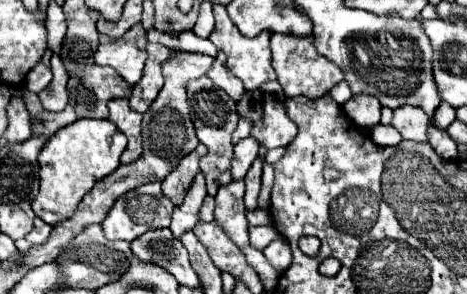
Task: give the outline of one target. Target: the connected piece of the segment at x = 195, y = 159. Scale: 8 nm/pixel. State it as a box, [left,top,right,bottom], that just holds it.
[163,143,207,205]

